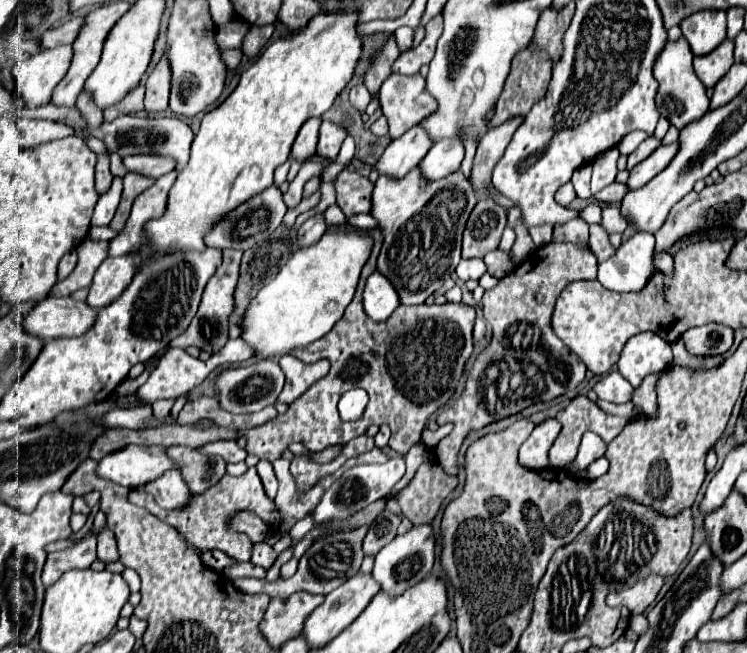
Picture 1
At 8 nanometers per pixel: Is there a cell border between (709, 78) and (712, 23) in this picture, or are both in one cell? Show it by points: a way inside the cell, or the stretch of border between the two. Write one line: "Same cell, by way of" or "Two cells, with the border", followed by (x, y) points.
Two cells, with the border (695, 54), (711, 53), (714, 49), (717, 49), (718, 45), (720, 45), (720, 43), (723, 43), (727, 38)

